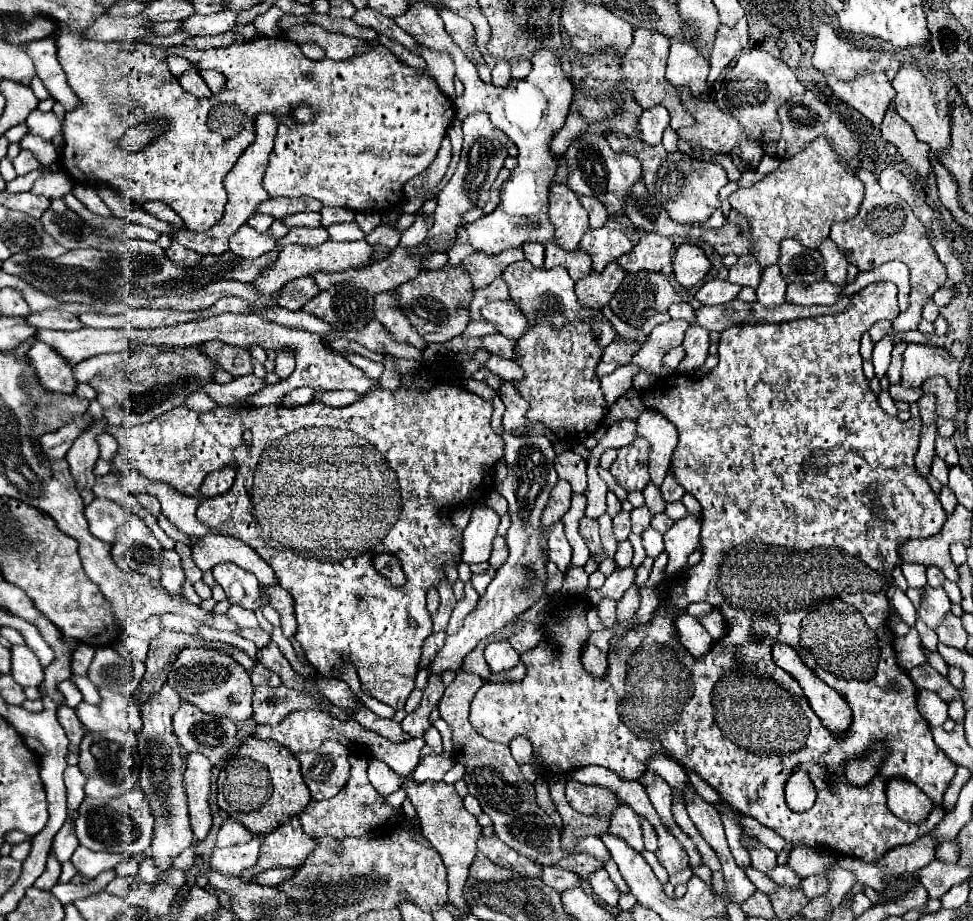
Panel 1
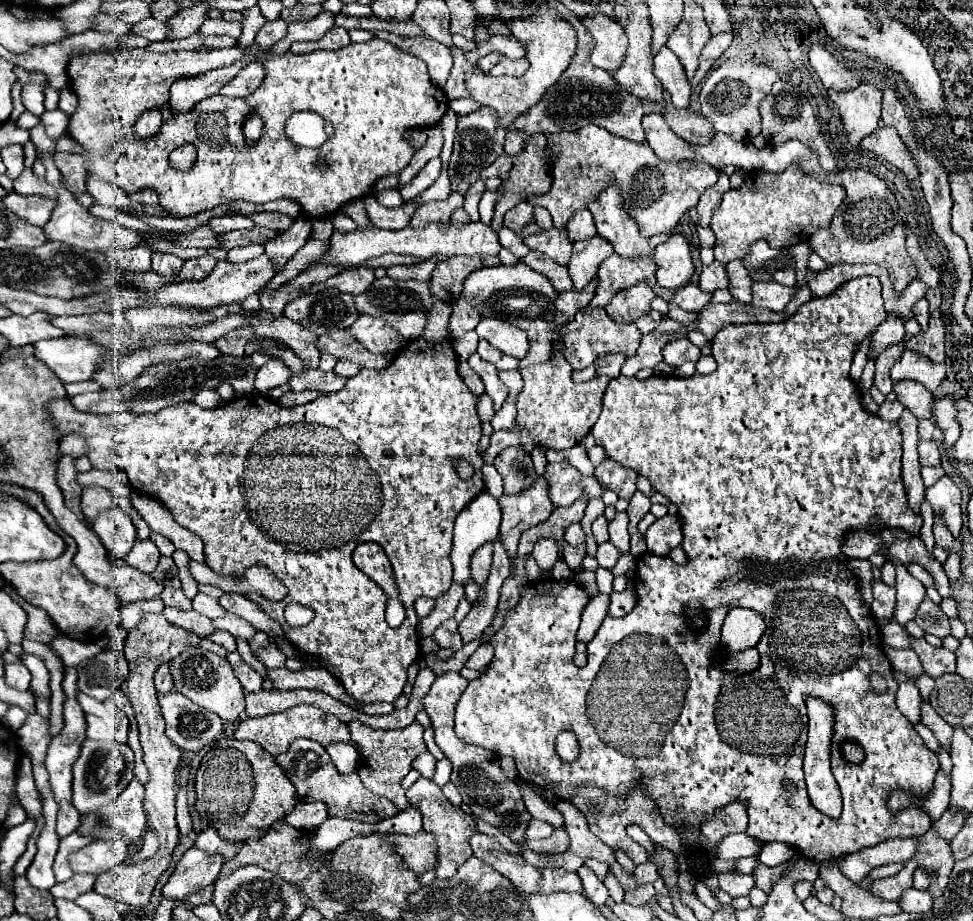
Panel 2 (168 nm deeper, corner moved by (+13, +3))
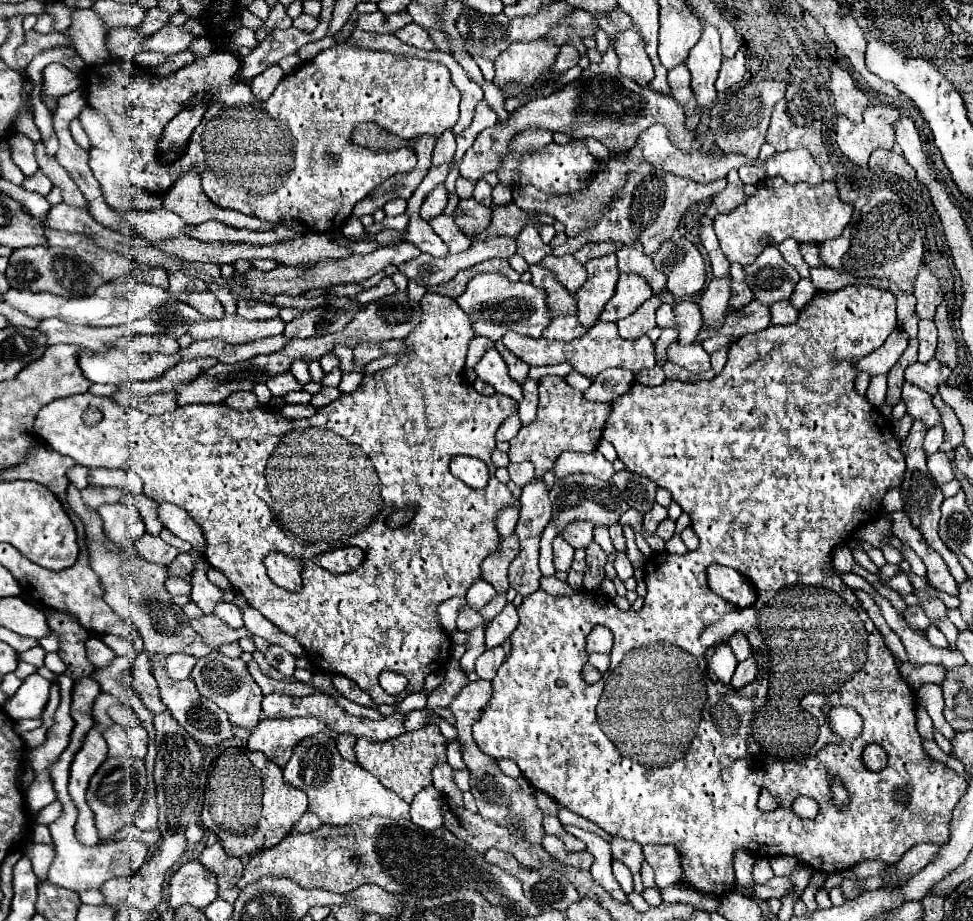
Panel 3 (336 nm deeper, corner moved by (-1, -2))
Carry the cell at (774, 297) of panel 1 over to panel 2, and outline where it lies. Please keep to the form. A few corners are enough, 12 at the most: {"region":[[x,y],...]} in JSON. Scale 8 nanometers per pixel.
{"region":[[742,261],[726,265],[728,289],[740,303],[750,303],[752,279]]}

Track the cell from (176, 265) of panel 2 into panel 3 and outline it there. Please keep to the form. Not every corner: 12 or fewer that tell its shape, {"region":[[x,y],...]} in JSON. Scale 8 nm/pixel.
{"region":[[168,272],[170,292],[206,290],[206,284],[184,272]]}

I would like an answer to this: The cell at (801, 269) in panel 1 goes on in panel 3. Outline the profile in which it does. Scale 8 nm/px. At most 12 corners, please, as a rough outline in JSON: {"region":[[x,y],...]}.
{"region":[[774,246],[744,268],[762,304],[788,300],[800,280]]}

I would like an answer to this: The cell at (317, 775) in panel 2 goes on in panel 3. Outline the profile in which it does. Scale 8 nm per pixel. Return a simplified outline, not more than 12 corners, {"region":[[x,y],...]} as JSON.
{"region":[[326,734],[304,738],[284,780],[324,824],[410,818],[410,806],[344,760]]}

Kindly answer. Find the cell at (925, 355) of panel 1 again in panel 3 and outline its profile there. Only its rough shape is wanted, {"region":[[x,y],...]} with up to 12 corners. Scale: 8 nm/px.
{"region":[[936,358],[914,362],[904,372],[930,396],[946,384],[952,370]]}

